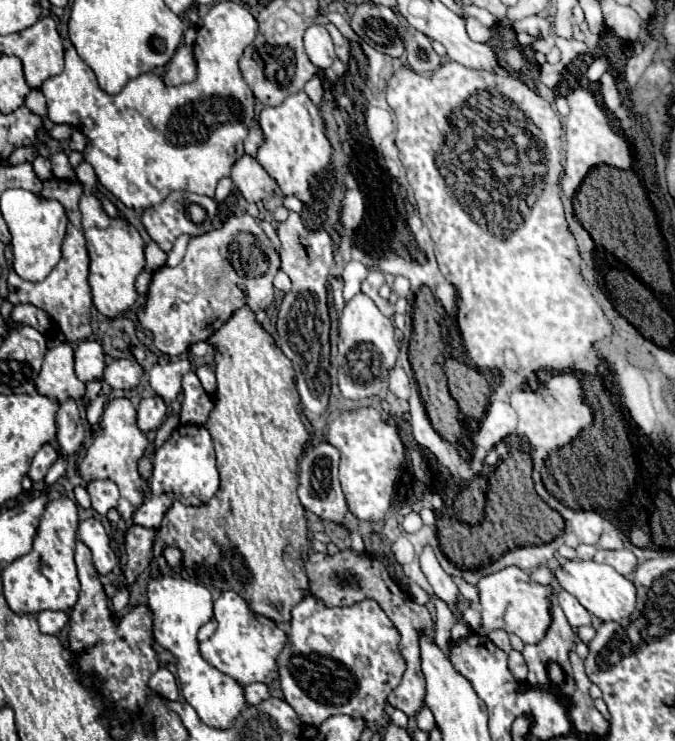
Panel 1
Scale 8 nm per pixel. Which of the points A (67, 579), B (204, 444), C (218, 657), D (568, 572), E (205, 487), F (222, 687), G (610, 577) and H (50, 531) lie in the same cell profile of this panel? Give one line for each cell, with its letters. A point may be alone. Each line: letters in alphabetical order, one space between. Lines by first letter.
A H
B E
C
D G
F

